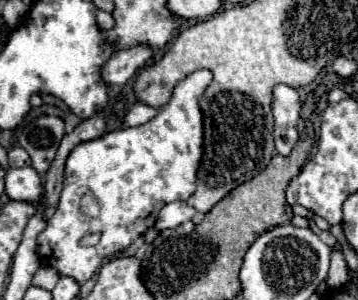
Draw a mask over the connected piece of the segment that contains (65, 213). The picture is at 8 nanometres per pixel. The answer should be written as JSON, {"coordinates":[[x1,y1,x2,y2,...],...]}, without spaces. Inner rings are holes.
{"coordinates":[[195,70,177,82,169,102,157,112,153,120,135,128,107,132,101,138,81,142,79,146,73,148,73,152,65,162,63,192,55,208,55,214,49,218,47,228,37,236,37,256,41,258,41,262,53,266,57,274,71,276,79,284,83,284,101,268,101,264,107,258,127,250,139,236,143,236,155,224,159,208,163,204,173,200,187,200,195,192,195,174,203,152,203,118,199,112,199,96,207,88,207,84,211,84,211,72],[87,194,93,196,99,206,99,214,91,218,85,216,85,212,79,208,81,200],[89,234,101,234,99,244,83,246,81,240]]}

